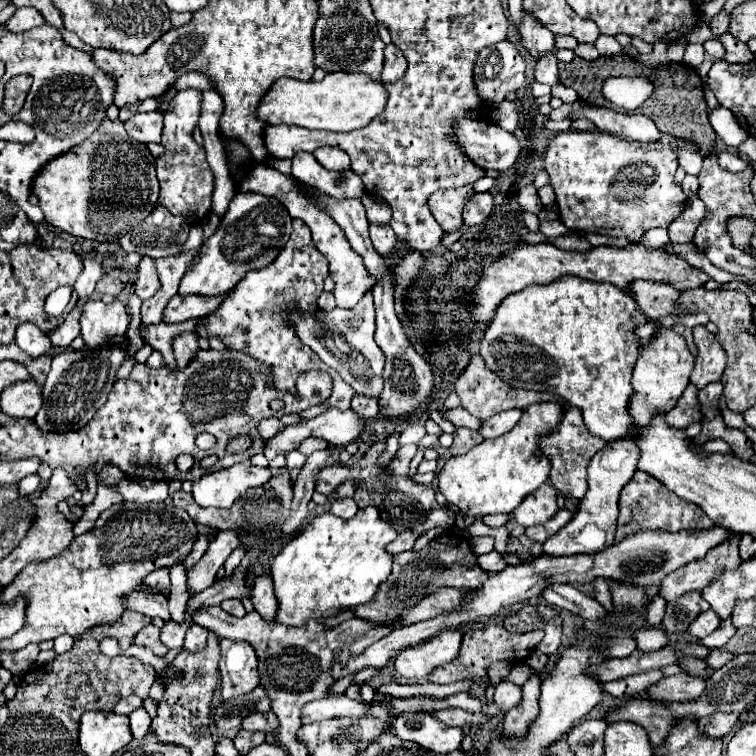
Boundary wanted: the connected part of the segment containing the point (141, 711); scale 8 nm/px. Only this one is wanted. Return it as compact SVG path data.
M144 706L136 708L136 710L130 714L130 730L132 730L132 736L134 736L134 738L146 736L148 726L150 726L150 714L146 712Z

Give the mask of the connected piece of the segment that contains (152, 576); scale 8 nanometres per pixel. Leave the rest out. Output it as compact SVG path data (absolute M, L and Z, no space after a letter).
M158 568L156 572L150 572L144 582L150 586L150 588L158 588L162 592L168 592L170 590L170 570L168 568Z

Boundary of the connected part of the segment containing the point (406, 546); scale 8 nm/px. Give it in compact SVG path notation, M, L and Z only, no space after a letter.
M404 532L404 534L398 534L398 538L388 546L388 552L392 554L392 556L396 556L396 554L400 554L400 552L404 552L404 550L410 550L412 546L414 546L414 542L416 542L416 534L408 534L408 532Z

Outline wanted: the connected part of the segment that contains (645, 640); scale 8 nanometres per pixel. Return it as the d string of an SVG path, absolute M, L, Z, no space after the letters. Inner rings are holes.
M640 628L634 632L634 638L638 640L638 648L644 652L660 650L666 646L666 634L660 628Z

